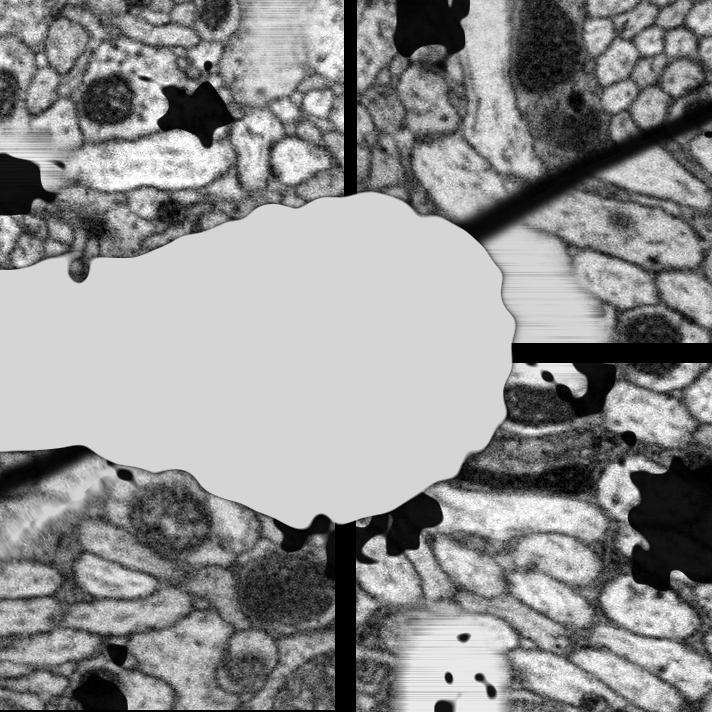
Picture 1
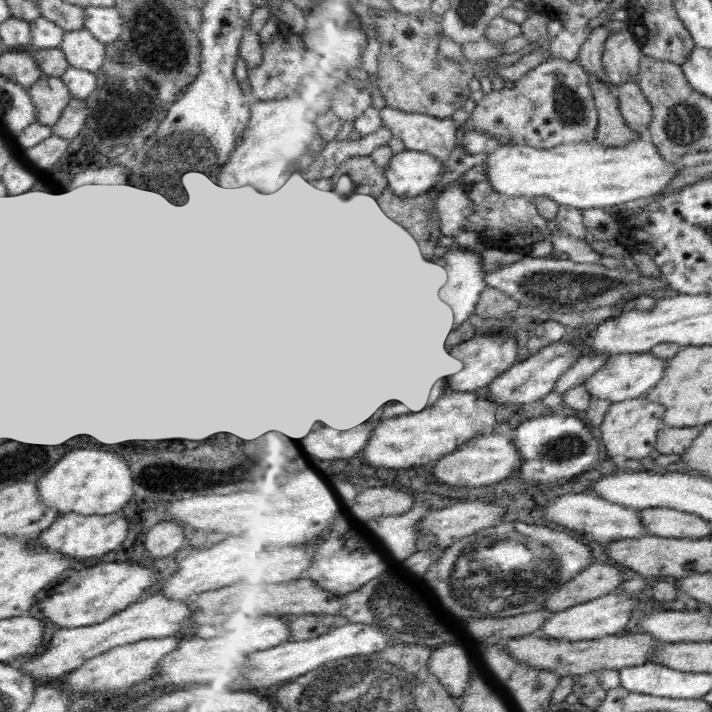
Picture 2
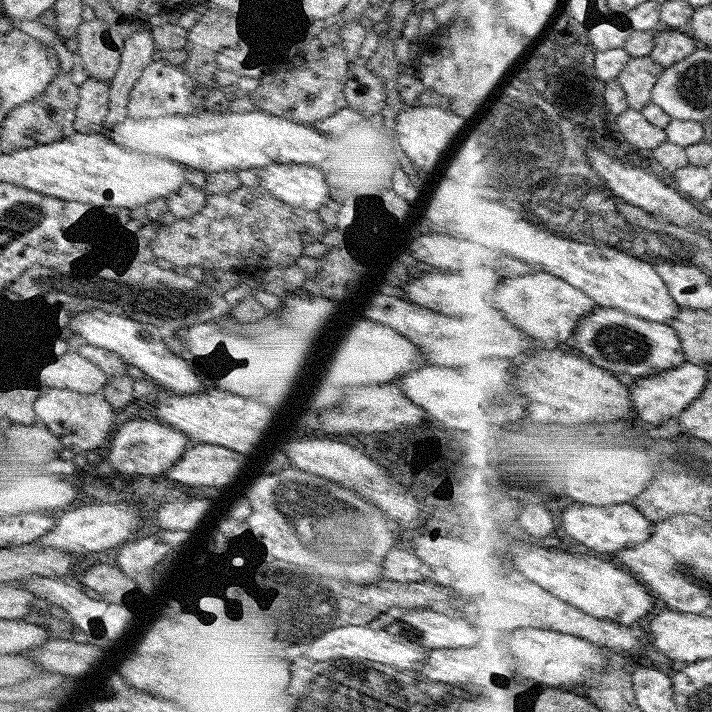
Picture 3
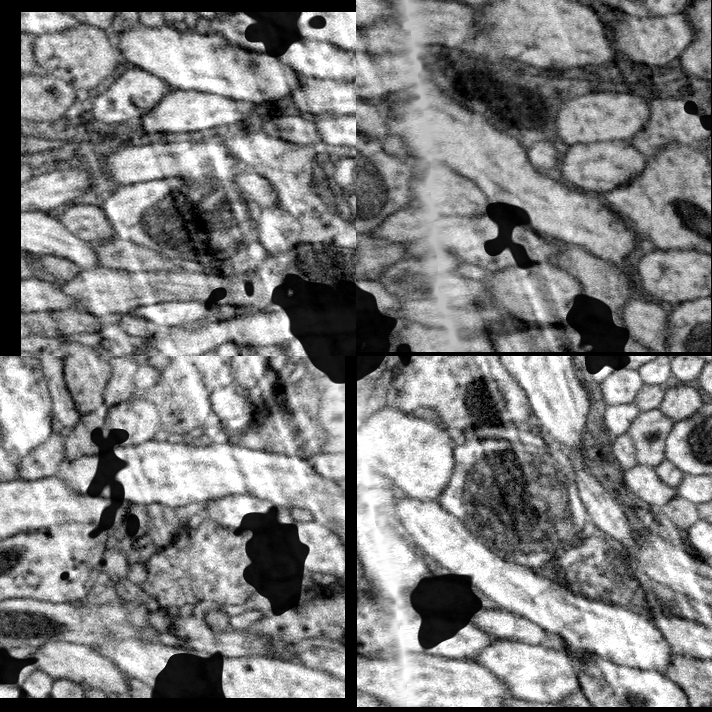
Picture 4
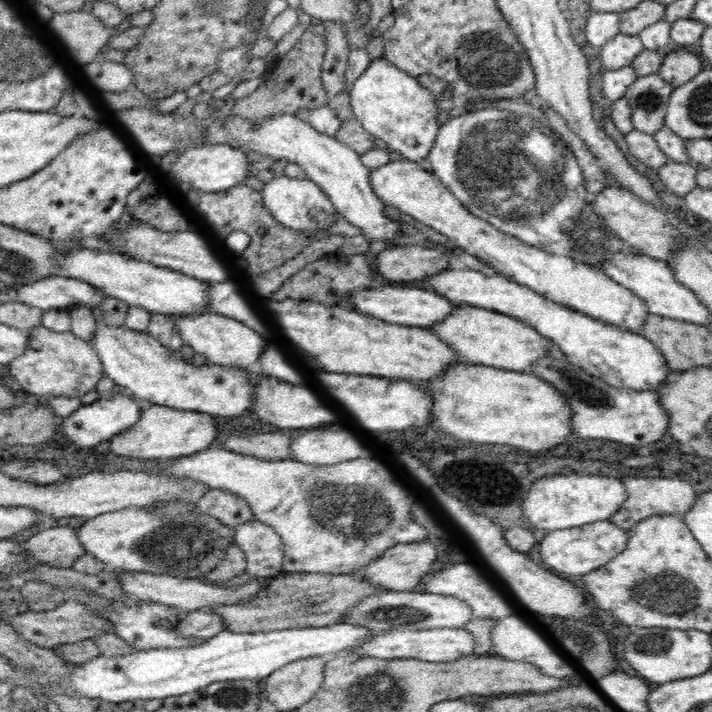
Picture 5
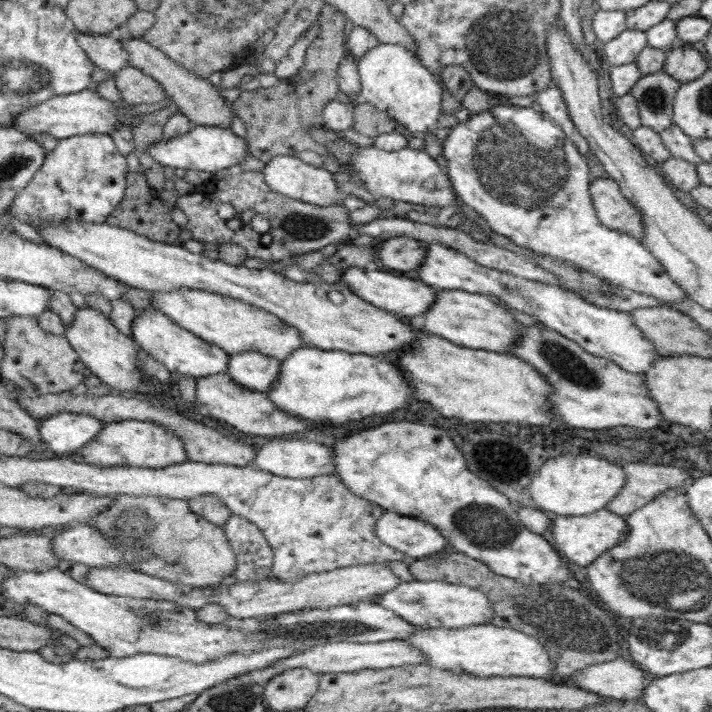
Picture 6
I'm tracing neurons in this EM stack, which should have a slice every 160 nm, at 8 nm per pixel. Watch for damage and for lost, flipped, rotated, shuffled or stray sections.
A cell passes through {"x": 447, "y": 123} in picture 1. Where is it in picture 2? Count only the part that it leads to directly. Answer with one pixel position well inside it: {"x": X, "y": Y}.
{"x": 284, "y": 60}

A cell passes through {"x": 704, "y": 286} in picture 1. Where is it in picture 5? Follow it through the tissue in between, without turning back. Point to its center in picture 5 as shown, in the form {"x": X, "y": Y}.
{"x": 402, "y": 184}

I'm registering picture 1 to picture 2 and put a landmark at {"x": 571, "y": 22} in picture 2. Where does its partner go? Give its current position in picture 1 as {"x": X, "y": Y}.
{"x": 116, "y": 2}

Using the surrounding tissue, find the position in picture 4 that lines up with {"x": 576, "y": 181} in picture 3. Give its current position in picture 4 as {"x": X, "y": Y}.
{"x": 592, "y": 540}

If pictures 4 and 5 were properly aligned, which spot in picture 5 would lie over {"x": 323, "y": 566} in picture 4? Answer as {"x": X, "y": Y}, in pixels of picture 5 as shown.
{"x": 314, "y": 227}

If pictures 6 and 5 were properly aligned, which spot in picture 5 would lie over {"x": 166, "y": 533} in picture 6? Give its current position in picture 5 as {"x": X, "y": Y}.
{"x": 176, "y": 525}

